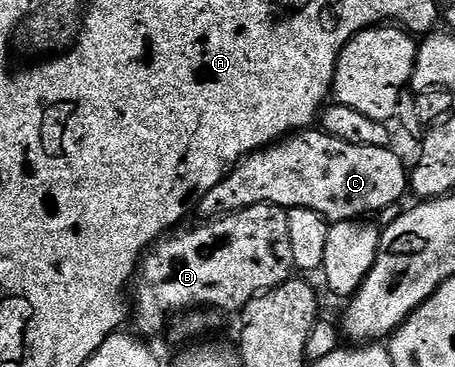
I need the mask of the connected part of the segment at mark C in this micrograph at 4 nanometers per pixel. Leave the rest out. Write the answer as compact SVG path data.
M323 129L298 131L240 160L221 183L199 200L198 211L200 207L204 217L223 217L259 203L273 203L285 209L309 207L327 219L329 224L363 220L370 217L366 215L394 206L403 197L404 191L406 195L409 190L409 168L404 168L403 161L394 152L392 147L350 145L346 141L338 141L338 137L330 137Z

